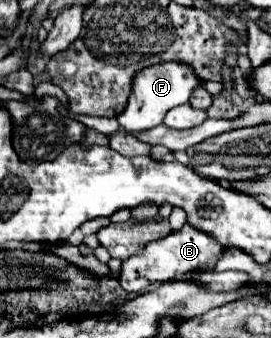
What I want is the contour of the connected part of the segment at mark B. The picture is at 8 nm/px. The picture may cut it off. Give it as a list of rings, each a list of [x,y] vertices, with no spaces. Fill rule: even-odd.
[[[184,224],[182,230],[172,232],[170,236],[154,242],[146,242],[142,256],[134,254],[126,262],[122,262],[122,270],[118,274],[118,282],[124,290],[136,292],[136,290],[148,290],[154,284],[174,282],[180,280],[188,272],[206,272],[214,270],[218,258],[224,254],[224,248],[208,234],[192,228],[190,224]]]

